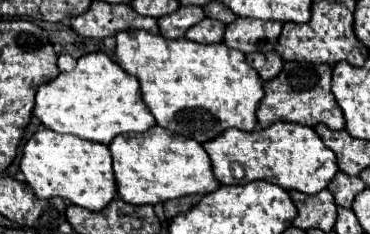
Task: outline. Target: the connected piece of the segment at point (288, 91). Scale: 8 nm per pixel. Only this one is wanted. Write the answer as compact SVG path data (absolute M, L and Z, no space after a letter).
M285 62L283 70L269 82L263 84L265 96L257 108L257 120L261 128L275 122L295 122L315 128L317 124L327 124L331 130L341 130L345 126L343 112L331 94L331 66L327 64L307 64L307 62Z

